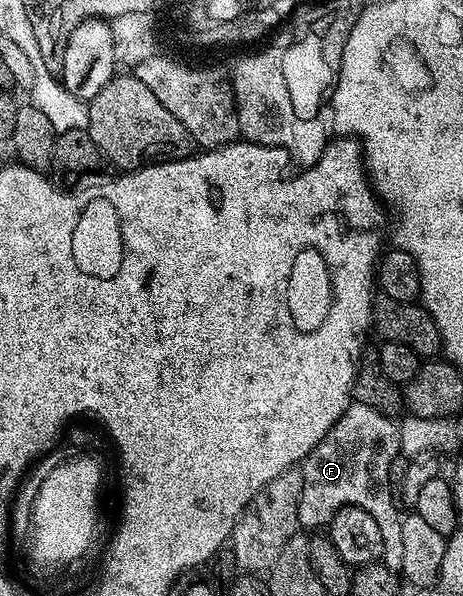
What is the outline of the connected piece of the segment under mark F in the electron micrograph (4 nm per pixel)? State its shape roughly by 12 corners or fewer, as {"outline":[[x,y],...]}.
{"outline":[[362,403],[302,461],[298,525],[328,527],[349,504],[403,564],[403,516],[390,492],[400,425]]}

